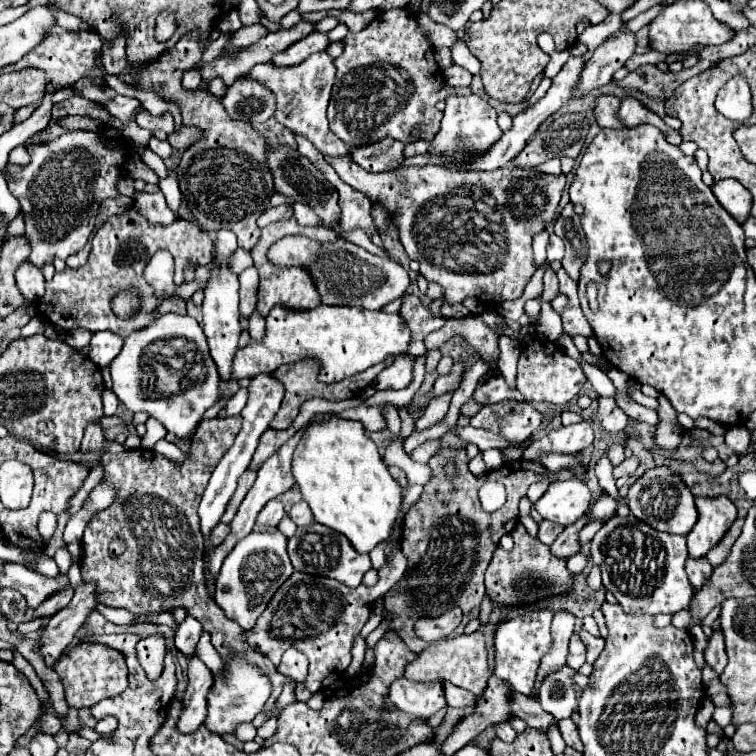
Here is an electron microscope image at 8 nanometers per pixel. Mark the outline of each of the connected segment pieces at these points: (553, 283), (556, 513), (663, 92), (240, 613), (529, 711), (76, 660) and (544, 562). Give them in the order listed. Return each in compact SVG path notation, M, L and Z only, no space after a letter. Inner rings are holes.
M549 266L545 268L545 274L543 274L543 284L545 284L543 300L551 302L551 300L555 298L555 294L557 294L557 276L555 276L555 272L553 272Z
M569 478L553 482L541 500L535 502L535 508L545 520L571 526L589 510L589 504L591 492L587 484L579 478Z
M645 64L641 68L637 68L635 72L627 74L623 80L619 80L619 86L625 90L639 90L643 94L647 94L649 98L655 100L669 100L673 96L673 92L677 90L677 86L681 82L687 82L691 76L695 76L697 64L689 70L681 70L677 74L671 72L661 72L657 66L653 64Z
M281 530L275 532L251 532L243 538L225 558L219 576L217 576L217 590L215 602L221 606L223 614L237 622L243 630L253 630L257 618L263 614L269 598L281 588L281 584L293 574L293 566L287 556L287 538Z
M515 692L513 700L511 700L511 708L513 708L513 712L515 712L521 720L525 720L531 728L539 728L543 734L547 734L549 728L555 724L555 718L553 718L551 714L547 714L547 712L539 706L539 702L527 700L523 694L519 696L519 694Z
M77 644L57 664L55 670L65 686L65 698L71 708L91 708L103 698L117 696L127 686L127 666L121 652L103 644Z
M517 524L517 528L511 532L515 546L511 552L505 552L501 546L495 550L493 560L485 574L485 588L489 592L489 598L495 606L531 606L543 600L549 600L553 596L563 596L573 590L571 572L567 570L567 560L557 558L551 554L549 546L545 546L541 540L531 538L523 524Z

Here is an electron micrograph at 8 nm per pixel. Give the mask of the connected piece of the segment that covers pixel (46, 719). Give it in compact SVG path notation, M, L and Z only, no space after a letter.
M41 714L39 720L35 722L35 728L37 728L37 732L45 732L45 734L55 736L63 728L63 722L55 714Z

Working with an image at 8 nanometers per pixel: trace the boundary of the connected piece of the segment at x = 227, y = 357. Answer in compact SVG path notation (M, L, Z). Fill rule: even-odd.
M227 266L215 268L211 280L205 288L203 300L203 332L209 342L209 354L217 364L217 372L221 382L229 382L229 370L233 364L233 354L237 352L237 342L241 336L239 326L239 278Z

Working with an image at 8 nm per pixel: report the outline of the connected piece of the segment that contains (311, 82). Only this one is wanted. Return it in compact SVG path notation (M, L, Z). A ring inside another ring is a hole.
M313 54L303 64L291 68L277 68L271 64L257 64L241 78L253 78L261 82L267 90L275 94L275 120L281 122L293 134L305 136L317 150L327 152L331 156L347 154L345 144L327 128L327 104L331 98L331 88L335 80L335 60L327 54Z

